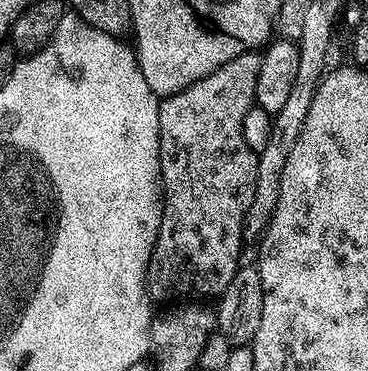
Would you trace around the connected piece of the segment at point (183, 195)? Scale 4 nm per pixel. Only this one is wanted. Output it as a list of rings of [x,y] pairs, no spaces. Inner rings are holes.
[[[259,52],[237,56],[237,60],[229,60],[229,64],[221,64],[221,68],[217,68],[217,72],[209,72],[209,76],[189,84],[189,88],[185,88],[181,92],[170,94],[168,98],[162,99],[159,103],[159,180],[163,215],[159,225],[159,235],[147,265],[147,296],[152,303],[175,304],[180,300],[218,299],[225,292],[225,288],[229,288],[229,280],[233,280],[233,276],[239,271],[244,244],[243,217],[245,212],[249,212],[249,204],[253,204],[253,192],[257,184],[257,164],[259,163],[259,156],[251,151],[249,144],[245,144],[243,121],[245,112],[249,112],[249,108],[255,105],[257,72],[261,72],[262,59],[263,55]]]

